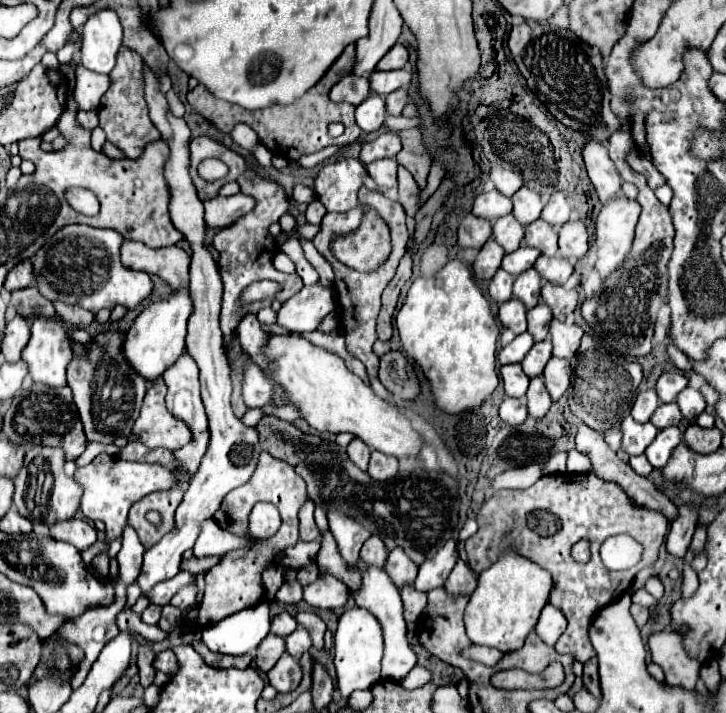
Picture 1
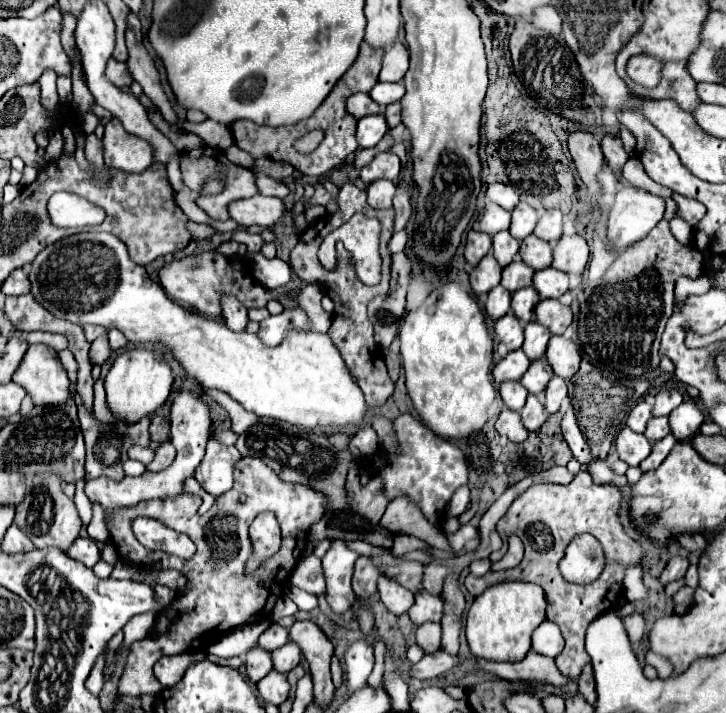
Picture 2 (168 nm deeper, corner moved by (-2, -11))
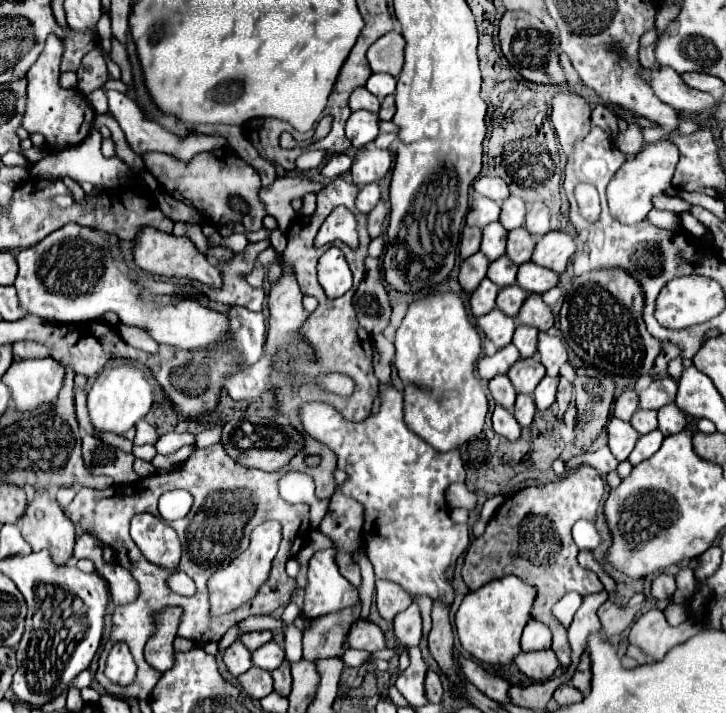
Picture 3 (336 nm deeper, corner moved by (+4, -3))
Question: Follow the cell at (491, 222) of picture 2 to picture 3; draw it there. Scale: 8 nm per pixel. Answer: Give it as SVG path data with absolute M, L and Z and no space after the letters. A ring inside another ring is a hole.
M476 196L476 198L472 200L470 212L468 212L468 216L466 216L466 224L484 228L486 224L496 222L498 218L500 218L500 206L498 206L494 200L490 200L490 198Z

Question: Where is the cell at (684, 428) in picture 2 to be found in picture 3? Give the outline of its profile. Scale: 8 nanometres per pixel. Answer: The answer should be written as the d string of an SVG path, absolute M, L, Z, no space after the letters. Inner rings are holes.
M666 404L666 408L658 410L658 428L664 432L664 436L678 434L686 428L686 414L676 404Z

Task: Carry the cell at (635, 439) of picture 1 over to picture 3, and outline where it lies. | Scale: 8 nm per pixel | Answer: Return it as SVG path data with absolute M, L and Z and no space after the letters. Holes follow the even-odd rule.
M612 418L606 426L608 430L608 446L612 450L612 454L618 458L618 460L628 460L630 452L634 450L636 446L636 440L638 440L638 432L632 428L632 424L628 422L622 422L618 418Z

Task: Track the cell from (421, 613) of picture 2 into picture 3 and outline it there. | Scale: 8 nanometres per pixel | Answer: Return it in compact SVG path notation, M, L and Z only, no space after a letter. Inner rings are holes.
M410 604L404 612L394 618L394 634L408 648L416 646L422 638L422 616L418 604Z

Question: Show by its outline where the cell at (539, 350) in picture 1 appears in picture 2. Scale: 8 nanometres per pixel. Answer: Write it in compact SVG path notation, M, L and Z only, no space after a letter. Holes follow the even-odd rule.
M546 358L534 360L530 364L530 368L526 370L526 374L520 378L520 384L530 392L530 394L542 394L546 390L546 384L552 378L552 368L546 362Z

